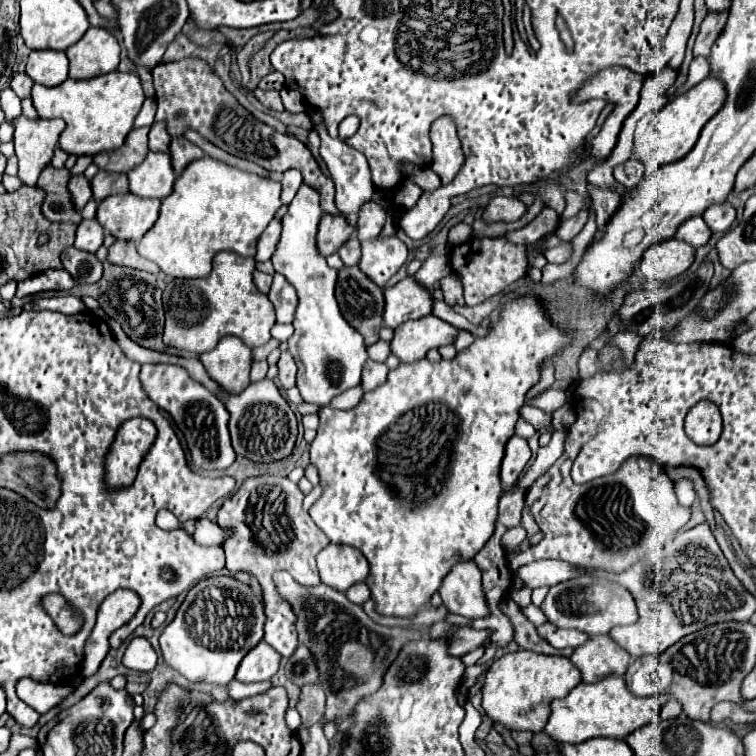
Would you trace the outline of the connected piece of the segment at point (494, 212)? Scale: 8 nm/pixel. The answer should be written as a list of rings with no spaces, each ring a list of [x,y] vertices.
[[[495,196],[491,198],[489,206],[483,212],[483,218],[487,222],[515,222],[525,214],[525,204],[519,202],[517,198],[507,198],[507,196]]]

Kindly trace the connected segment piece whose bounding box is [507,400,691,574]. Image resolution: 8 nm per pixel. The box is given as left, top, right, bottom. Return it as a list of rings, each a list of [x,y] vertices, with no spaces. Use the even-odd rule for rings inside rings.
[[[581,400],[577,422],[567,430],[565,456],[561,456],[551,470],[537,478],[537,482],[527,490],[525,502],[531,506],[545,538],[527,552],[507,556],[513,572],[523,564],[551,558],[563,560],[579,570],[605,570],[617,574],[665,546],[689,522],[691,510],[679,506],[673,482],[665,470],[643,456],[627,460],[621,470],[611,476],[593,480],[585,486],[573,486],[571,464],[583,442],[596,434],[601,418],[603,406],[599,402]]]

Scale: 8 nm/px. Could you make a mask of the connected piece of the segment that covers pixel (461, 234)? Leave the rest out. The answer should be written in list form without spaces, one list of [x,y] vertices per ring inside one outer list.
[[[461,222],[457,226],[453,226],[453,232],[449,232],[449,244],[461,244],[461,242],[467,242],[469,240],[469,234],[471,234],[471,226]]]

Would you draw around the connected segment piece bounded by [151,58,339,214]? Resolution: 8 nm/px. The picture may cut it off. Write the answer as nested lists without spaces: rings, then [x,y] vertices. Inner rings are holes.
[[[183,58],[175,62],[161,62],[153,70],[153,84],[155,84],[155,100],[157,100],[157,116],[155,120],[167,120],[171,136],[183,136],[187,128],[197,130],[205,136],[211,144],[219,146],[221,150],[245,158],[249,162],[259,164],[267,172],[285,172],[289,168],[299,168],[303,180],[319,190],[321,194],[321,208],[327,214],[339,214],[335,210],[335,186],[329,176],[325,176],[309,152],[309,148],[291,134],[277,132],[275,128],[257,120],[251,112],[247,112],[223,86],[221,78],[211,70],[211,66],[201,58]]]

